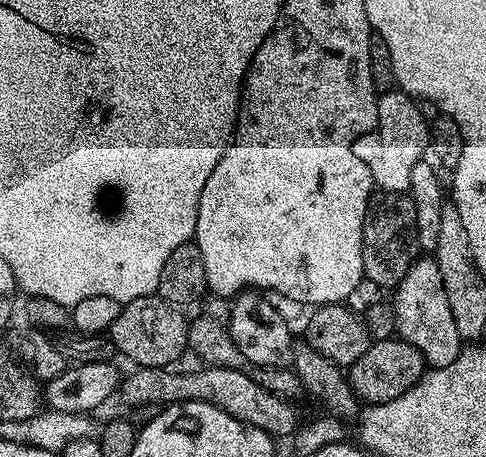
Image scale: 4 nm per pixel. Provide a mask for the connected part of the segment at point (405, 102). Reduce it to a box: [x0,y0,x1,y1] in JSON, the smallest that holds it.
[355,88,430,193]

